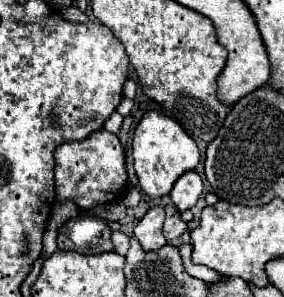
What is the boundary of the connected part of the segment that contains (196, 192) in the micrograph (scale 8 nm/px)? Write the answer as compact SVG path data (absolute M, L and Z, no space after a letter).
M186 172L184 176L180 176L170 192L170 198L174 202L174 206L178 208L178 212L184 212L188 208L192 208L196 204L196 200L202 194L202 180L196 172Z

